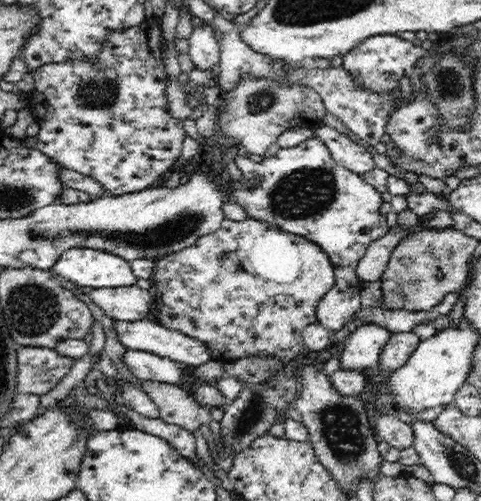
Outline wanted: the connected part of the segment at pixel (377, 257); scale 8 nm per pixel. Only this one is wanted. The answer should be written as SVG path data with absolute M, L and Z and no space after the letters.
M399 225L389 229L388 233L370 243L369 249L357 264L357 275L363 281L380 281L387 262L396 245L408 234Z

